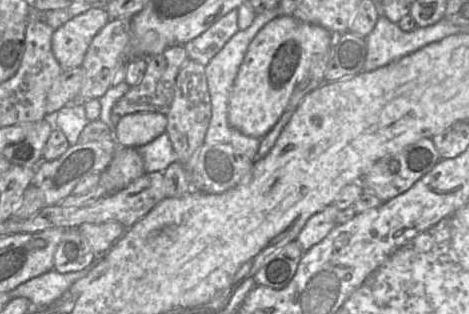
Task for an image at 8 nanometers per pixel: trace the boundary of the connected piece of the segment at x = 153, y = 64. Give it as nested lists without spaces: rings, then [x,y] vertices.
[[[176,45],[167,48],[162,53],[145,58],[147,67],[139,82],[113,105],[111,120],[114,128],[121,117],[135,112],[158,112],[167,114],[175,94],[175,81],[179,69],[189,59],[184,45]]]

